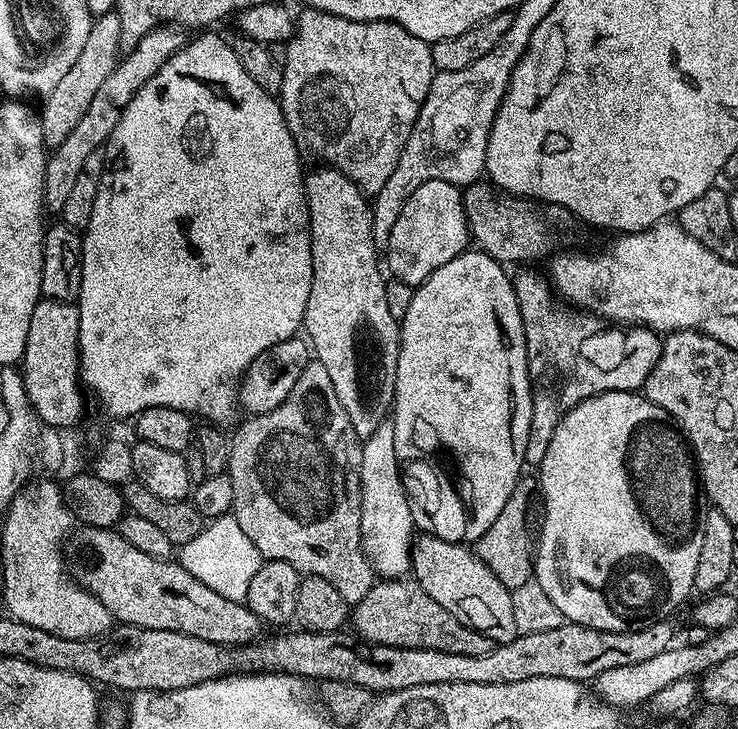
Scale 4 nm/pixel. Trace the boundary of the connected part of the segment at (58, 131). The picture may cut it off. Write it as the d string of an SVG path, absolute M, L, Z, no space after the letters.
M115 11L106 12L103 16L93 19L86 46L82 46L82 54L78 54L78 59L74 61L74 66L70 66L68 73L55 77L56 85L49 88L43 97L44 108L39 109L39 114L45 149L51 150L62 146L62 142L66 142L66 134L70 134L70 130L74 130L74 126L78 126L78 122L86 115L86 110L94 99L94 93L100 89L102 81L120 60L121 34L122 22L118 22Z

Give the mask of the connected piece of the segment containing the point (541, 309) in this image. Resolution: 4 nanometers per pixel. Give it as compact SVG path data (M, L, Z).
M520 272L515 273L512 281L526 334L532 387L530 434L526 434L524 455L528 466L538 466L542 458L546 458L546 449L550 447L558 422L562 422L578 402L603 392L643 389L650 370L658 366L662 354L661 337L652 329L606 326L600 317L561 303L551 283L541 273L540 276L536 272Z

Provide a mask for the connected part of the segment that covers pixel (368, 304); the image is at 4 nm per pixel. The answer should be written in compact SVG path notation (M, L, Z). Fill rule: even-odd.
M316 166L313 172L309 171L304 178L304 193L308 199L308 221L310 222L310 254L312 255L312 281L310 282L310 298L306 298L306 314L302 325L306 333L306 339L314 353L315 359L326 366L326 371L330 374L330 382L334 385L334 394L338 394L338 402L342 402L342 410L346 410L346 415L350 417L350 426L354 426L356 435L367 438L378 430L378 426L386 419L392 411L392 400L396 397L396 371L398 370L398 350L400 349L400 321L395 320L386 306L386 276L382 271L382 260L378 255L378 249L374 242L374 232L372 230L372 205L369 197L364 191L346 174L339 172L337 168L327 166Z

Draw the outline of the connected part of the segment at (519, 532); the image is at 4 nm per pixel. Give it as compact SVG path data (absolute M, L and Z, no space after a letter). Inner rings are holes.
M528 474L521 475L514 486L514 494L510 494L506 506L502 506L494 526L490 526L490 530L486 530L486 534L482 534L474 544L476 555L482 562L486 562L486 566L490 566L498 582L505 584L510 590L522 586L522 582L533 579L534 576L534 544L533 541L528 541L528 503L532 500L532 492L534 496L537 488L537 481L533 477L531 480Z

